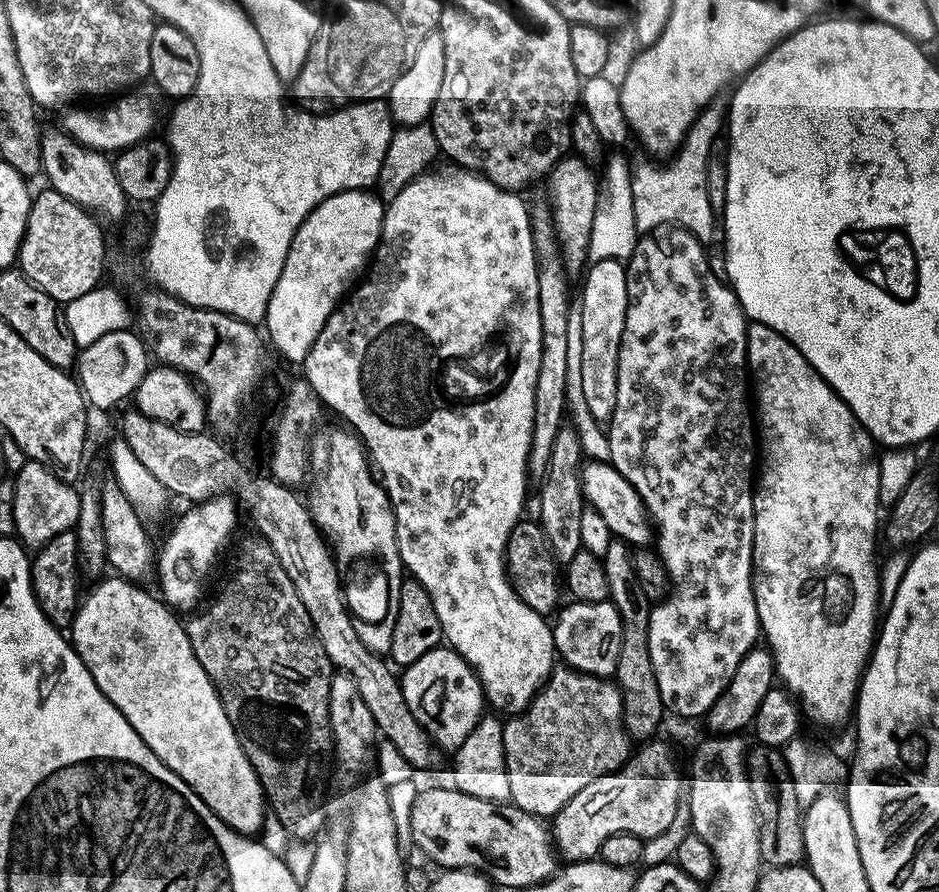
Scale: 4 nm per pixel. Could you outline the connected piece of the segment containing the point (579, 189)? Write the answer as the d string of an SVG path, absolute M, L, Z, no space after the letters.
M569 154L563 156L552 167L552 200L550 209L552 224L556 230L556 240L559 244L559 258L569 273L578 274L585 271L589 263L588 247L590 246L591 226L598 201L598 176L592 173L593 165L583 156Z

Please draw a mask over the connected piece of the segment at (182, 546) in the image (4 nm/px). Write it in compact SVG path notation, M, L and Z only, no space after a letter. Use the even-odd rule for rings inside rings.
M231 495L215 496L213 500L206 500L195 505L193 512L188 512L172 528L172 534L168 538L164 549L161 547L158 552L158 580L160 576L160 588L163 599L177 613L188 614L201 607L200 599L204 596L204 587L208 584L208 575L220 556L220 551L228 544L232 531L236 528L236 510L238 504Z

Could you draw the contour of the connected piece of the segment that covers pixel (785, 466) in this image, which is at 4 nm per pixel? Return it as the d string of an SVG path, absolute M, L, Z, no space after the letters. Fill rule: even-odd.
M749 323L746 334L746 358L750 373L750 384L754 389L754 412L758 417L758 479L754 484L752 505L754 506L754 538L752 539L752 589L756 595L756 609L766 647L776 663L779 683L792 693L798 701L803 715L824 728L836 728L853 719L856 698L860 691L860 678L872 654L872 646L878 635L878 613L880 606L880 578L878 558L874 546L878 540L878 525L882 511L878 494L878 448L871 434L858 422L858 418L846 406L844 399L806 362L802 350L794 346L778 330L770 330L765 324Z

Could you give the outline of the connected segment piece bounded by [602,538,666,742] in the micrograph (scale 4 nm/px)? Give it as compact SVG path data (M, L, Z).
M614 538L602 558L607 576L609 600L618 610L622 621L622 647L618 654L615 681L623 698L623 722L625 732L636 742L650 740L666 714L661 700L661 691L654 675L649 650L649 614L652 601L646 598L637 574L634 573L631 547L619 538Z

